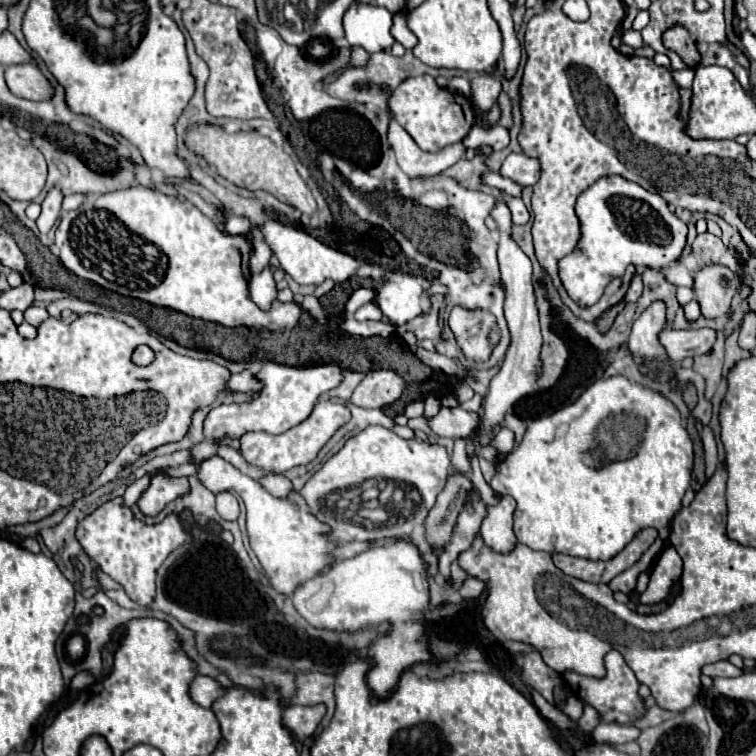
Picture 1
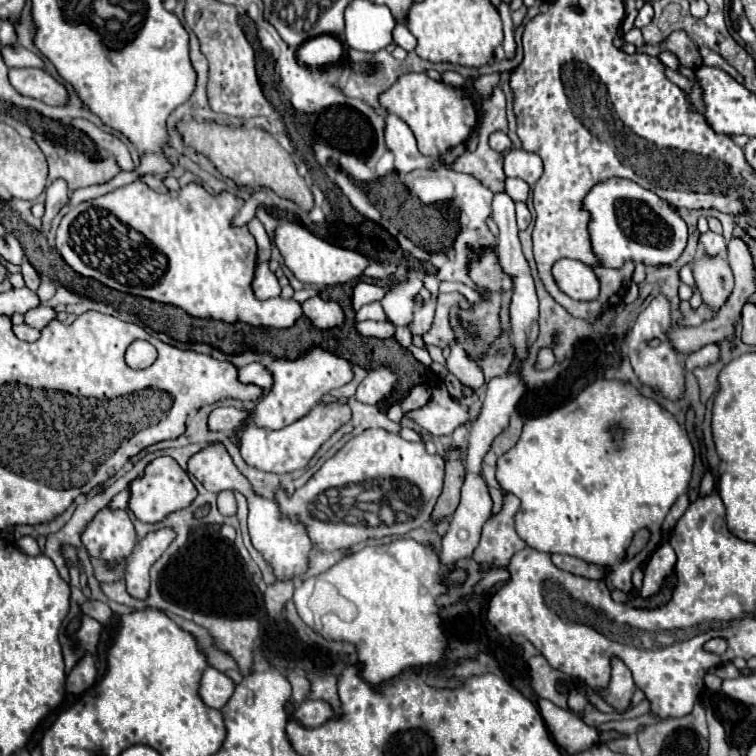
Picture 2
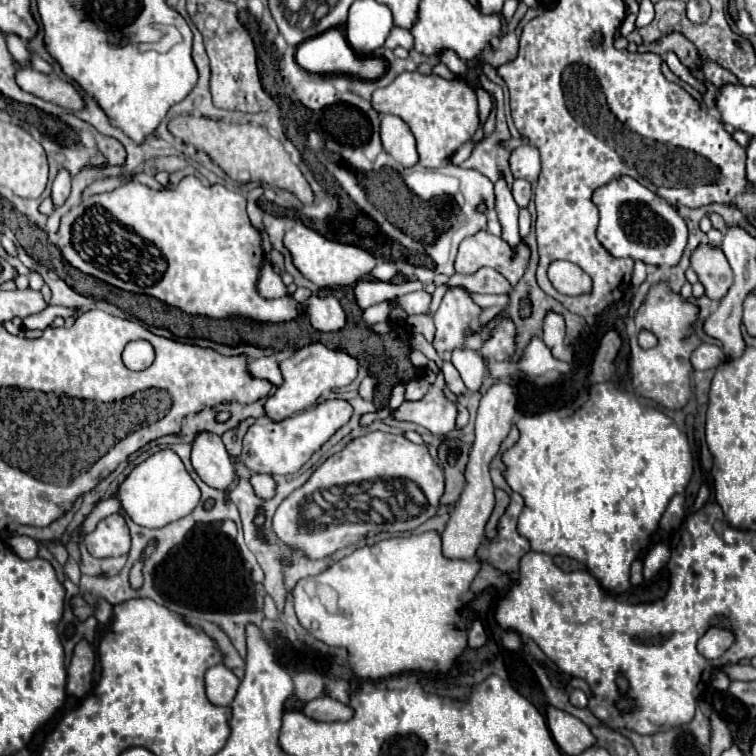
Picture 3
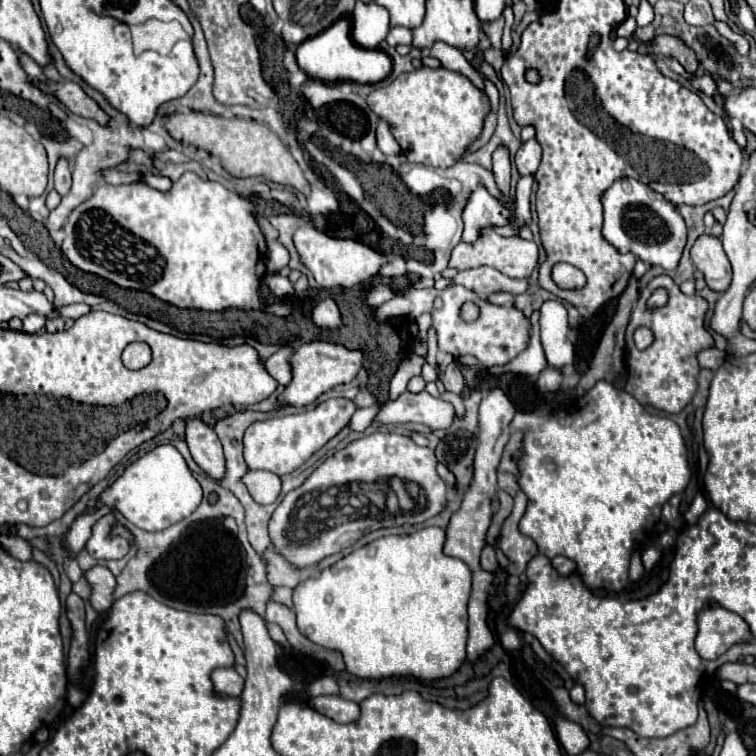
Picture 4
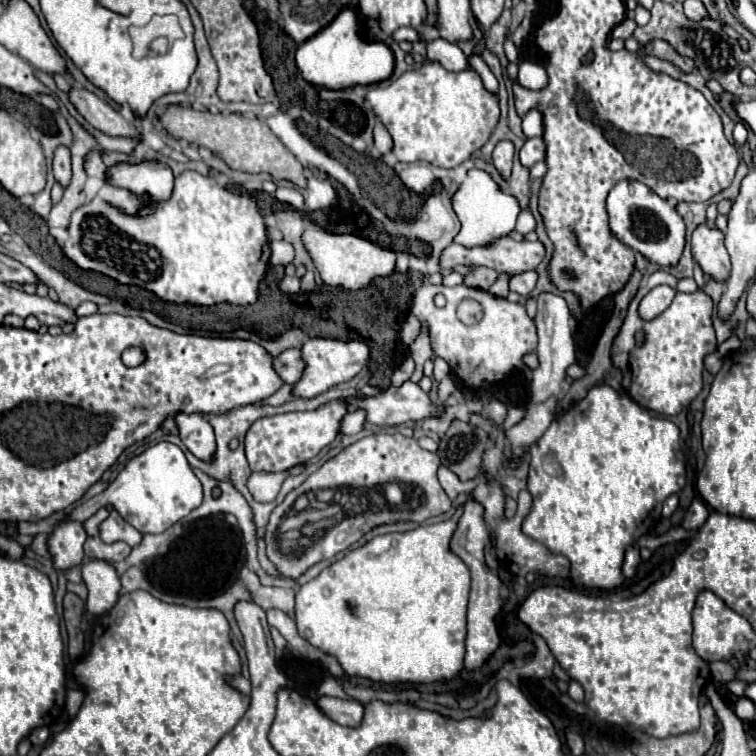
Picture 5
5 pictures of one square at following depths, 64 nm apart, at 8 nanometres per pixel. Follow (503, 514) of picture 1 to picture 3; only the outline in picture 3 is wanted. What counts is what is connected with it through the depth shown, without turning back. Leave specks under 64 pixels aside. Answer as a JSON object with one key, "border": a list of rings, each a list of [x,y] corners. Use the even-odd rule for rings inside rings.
{"border":[[[512,496],[510,504],[500,519],[495,539],[486,540],[477,550],[477,558],[488,562],[502,572],[518,572],[518,562],[524,552],[530,550],[526,538],[522,538],[516,530],[516,518],[524,508],[522,496]]]}

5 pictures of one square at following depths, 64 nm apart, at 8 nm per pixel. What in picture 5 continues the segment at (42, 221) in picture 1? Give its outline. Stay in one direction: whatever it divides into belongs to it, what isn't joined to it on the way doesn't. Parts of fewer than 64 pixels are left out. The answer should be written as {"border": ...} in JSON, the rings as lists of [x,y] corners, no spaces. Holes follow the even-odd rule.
{"border":[[[60,146],[60,148],[56,150],[52,168],[54,168],[54,178],[56,178],[56,182],[58,182],[62,188],[66,188],[66,186],[70,184],[70,176],[72,176],[72,172],[70,172],[70,150],[68,150],[68,148]]]}

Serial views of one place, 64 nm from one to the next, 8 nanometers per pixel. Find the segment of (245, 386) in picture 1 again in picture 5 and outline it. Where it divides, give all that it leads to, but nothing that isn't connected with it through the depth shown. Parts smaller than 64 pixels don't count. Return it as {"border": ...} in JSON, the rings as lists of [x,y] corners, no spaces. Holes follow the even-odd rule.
{"border":[[[298,348],[284,350],[282,354],[278,354],[272,360],[272,364],[274,364],[276,374],[288,384],[294,384],[300,378],[300,368],[304,368],[304,362],[300,360],[300,350]]]}

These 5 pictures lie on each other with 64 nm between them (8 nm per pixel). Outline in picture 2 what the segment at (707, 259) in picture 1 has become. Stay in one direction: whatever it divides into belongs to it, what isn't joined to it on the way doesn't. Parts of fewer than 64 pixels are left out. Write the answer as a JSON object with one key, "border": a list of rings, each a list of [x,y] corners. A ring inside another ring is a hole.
{"border":[[[706,232],[700,236],[700,248],[706,256],[721,256],[724,260],[727,256],[727,246],[724,242],[724,238],[720,234],[714,234],[714,232]]]}

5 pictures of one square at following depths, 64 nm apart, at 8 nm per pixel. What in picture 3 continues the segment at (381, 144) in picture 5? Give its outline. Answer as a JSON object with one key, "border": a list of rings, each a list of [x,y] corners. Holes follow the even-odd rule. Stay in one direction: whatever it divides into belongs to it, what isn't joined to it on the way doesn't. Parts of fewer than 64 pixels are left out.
{"border":[[[392,114],[384,116],[382,126],[380,126],[380,134],[382,134],[384,150],[402,168],[410,168],[410,166],[418,164],[416,140],[414,140],[414,136],[412,136],[412,132],[404,120],[400,120],[398,116],[392,116]]]}

